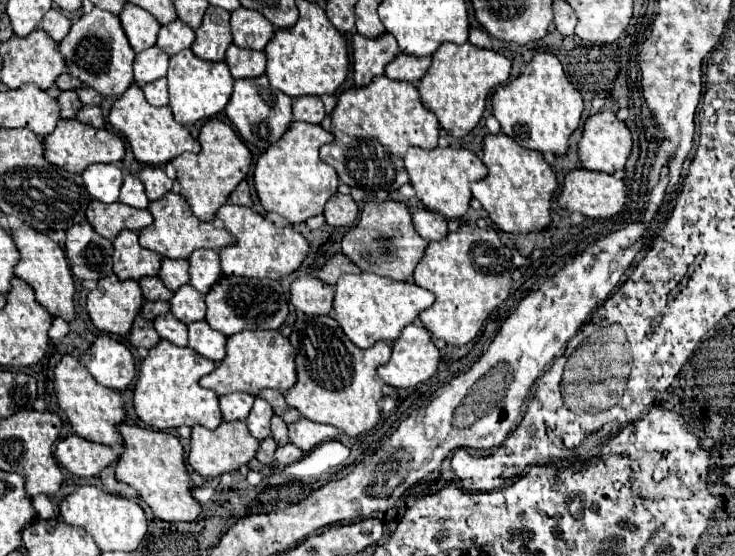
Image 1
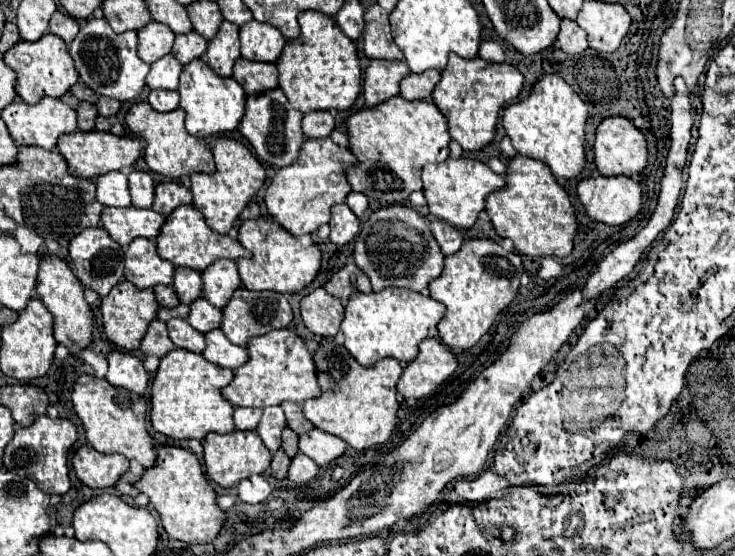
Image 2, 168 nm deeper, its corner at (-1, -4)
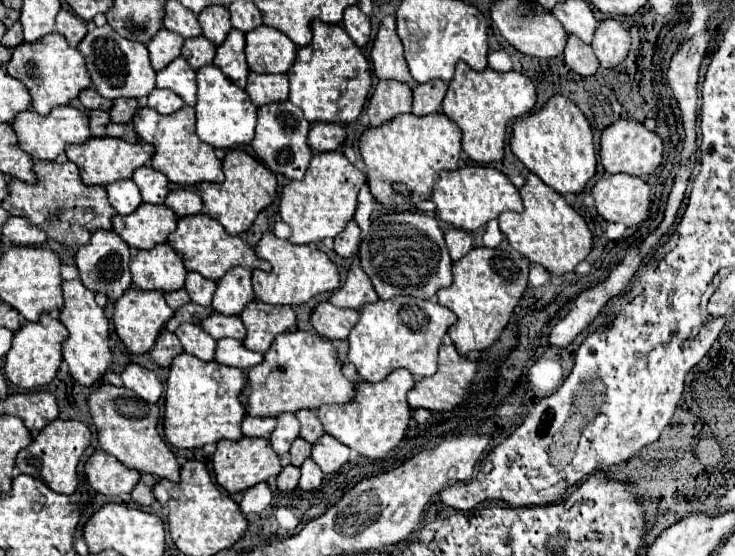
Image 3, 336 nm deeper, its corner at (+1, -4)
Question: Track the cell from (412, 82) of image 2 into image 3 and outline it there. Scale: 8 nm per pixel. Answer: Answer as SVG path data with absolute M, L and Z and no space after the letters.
M441 79L417 85L413 91L413 113L419 117L439 113L445 93L447 93L447 83Z

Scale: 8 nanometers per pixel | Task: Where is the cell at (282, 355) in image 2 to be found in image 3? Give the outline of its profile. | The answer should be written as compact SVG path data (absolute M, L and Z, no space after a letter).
M287 331L281 333L265 353L261 365L255 365L247 371L249 385L243 391L243 405L247 407L247 415L251 417L277 417L281 413L295 413L299 409L319 409L321 405L345 405L355 399L355 383L347 381L341 371L341 361L337 357L337 349L329 339L319 337L313 331Z

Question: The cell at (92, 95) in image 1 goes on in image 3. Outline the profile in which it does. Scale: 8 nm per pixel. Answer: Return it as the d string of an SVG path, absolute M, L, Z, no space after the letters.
M117 99L113 101L113 109L109 111L109 115L113 123L129 123L137 109L139 109L137 99Z

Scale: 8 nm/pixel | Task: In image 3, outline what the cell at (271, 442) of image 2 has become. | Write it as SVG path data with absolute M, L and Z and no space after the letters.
M283 413L277 417L277 429L273 431L273 435L269 437L273 449L277 449L279 455L285 455L289 453L291 449L291 443L299 437L299 421L293 413Z

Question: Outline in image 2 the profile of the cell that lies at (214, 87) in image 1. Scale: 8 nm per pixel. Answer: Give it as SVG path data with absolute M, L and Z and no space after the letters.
M201 59L187 63L179 77L179 107L185 111L185 129L193 137L201 139L237 129L245 113L245 91L233 77L219 77Z

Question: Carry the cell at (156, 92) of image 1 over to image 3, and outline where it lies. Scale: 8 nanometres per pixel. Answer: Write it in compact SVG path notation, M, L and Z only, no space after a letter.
M155 89L147 99L147 107L155 109L159 113L165 113L165 115L179 111L183 105L185 105L185 101L181 101L181 97L177 93L171 93L167 89Z

